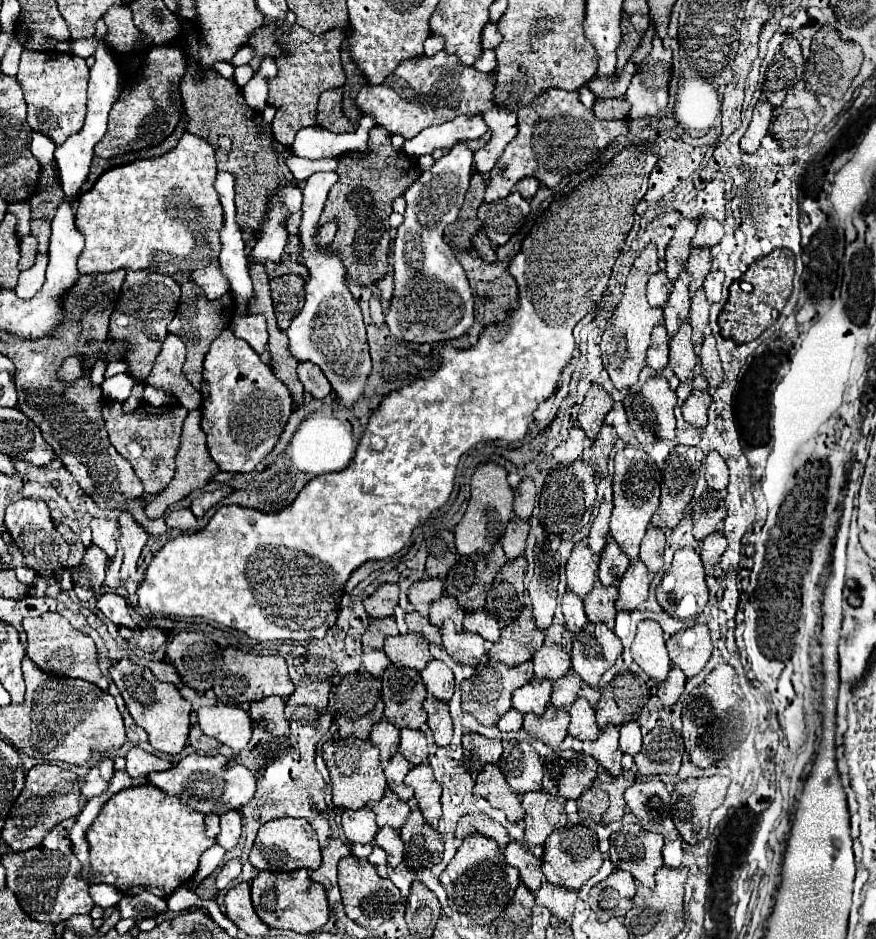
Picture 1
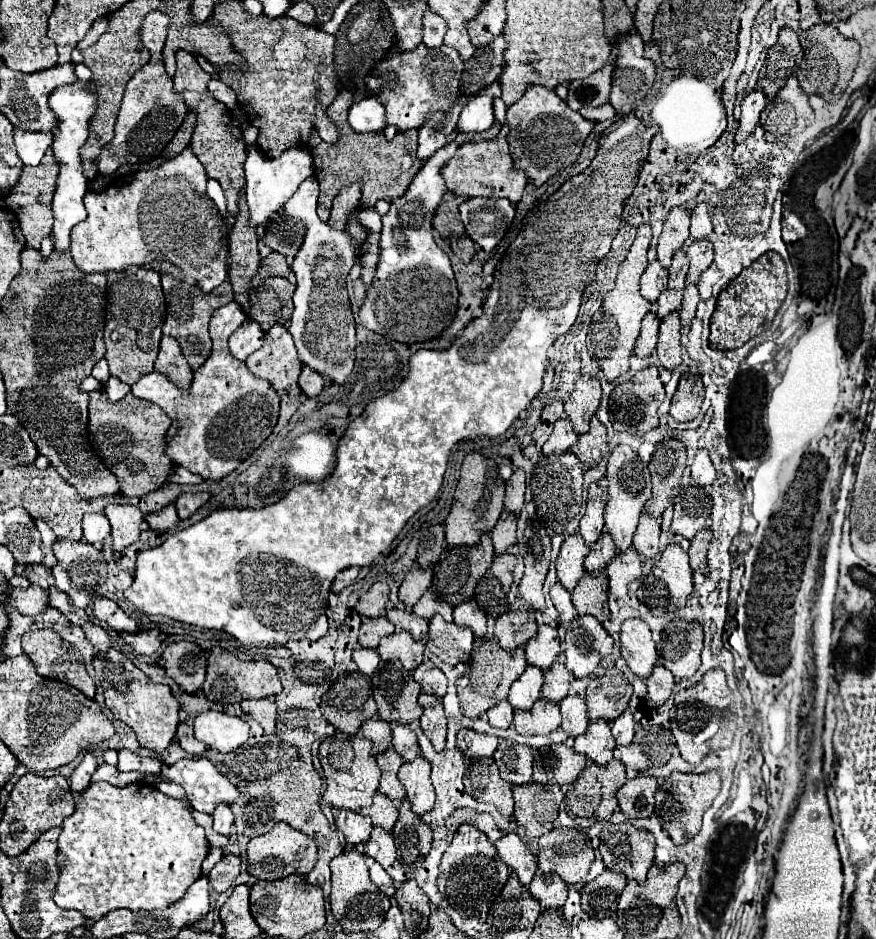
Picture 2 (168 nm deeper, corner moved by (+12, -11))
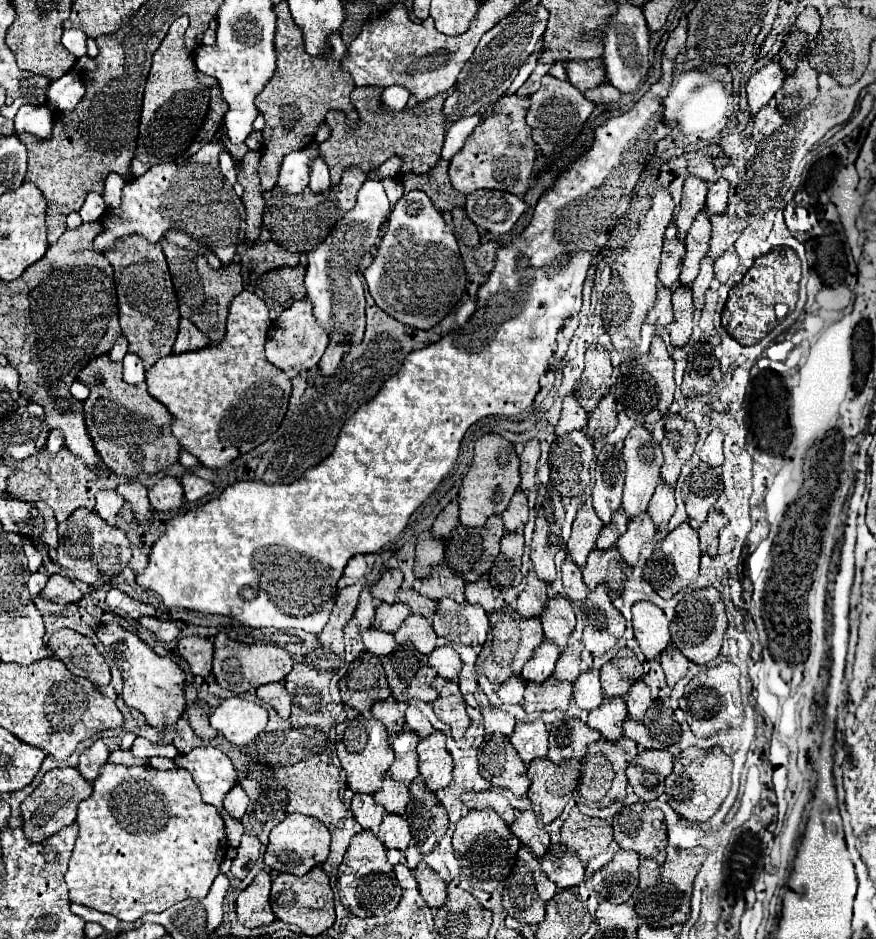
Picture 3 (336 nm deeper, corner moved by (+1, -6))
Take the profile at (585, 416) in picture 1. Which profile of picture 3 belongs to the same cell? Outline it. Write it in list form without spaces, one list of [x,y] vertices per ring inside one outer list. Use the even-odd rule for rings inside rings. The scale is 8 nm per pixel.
[[[594,346],[588,348],[586,350],[586,368],[574,390],[576,400],[588,414],[594,412],[596,404],[608,394],[608,388],[612,384],[610,376],[612,376],[610,354],[602,348],[594,348]]]

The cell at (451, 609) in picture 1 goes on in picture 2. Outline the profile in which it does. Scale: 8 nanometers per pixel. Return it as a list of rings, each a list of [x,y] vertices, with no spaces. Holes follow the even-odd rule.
[[[427,589],[423,593],[423,597],[413,607],[413,613],[417,613],[419,617],[425,617],[425,619],[433,617],[433,613],[441,613],[447,621],[453,621],[453,607],[449,607],[447,601],[439,599],[433,589]]]

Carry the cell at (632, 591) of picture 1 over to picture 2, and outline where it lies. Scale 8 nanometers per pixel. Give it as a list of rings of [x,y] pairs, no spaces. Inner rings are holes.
[[[631,547],[625,553],[617,553],[613,561],[609,561],[605,571],[609,575],[609,595],[613,597],[627,595],[629,581],[641,577],[641,557],[637,549]]]

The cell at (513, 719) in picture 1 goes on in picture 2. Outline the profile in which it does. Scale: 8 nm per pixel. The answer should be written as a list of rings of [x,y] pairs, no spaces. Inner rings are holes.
[[[503,699],[497,705],[493,705],[493,709],[487,711],[487,719],[497,729],[509,729],[511,719],[513,719],[513,707],[509,707],[509,701]]]

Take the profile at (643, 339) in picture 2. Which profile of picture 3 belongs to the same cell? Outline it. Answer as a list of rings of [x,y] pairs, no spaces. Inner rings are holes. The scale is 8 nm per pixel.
[[[664,286],[658,288],[656,304],[654,304],[654,308],[648,312],[648,318],[646,318],[646,322],[648,322],[650,326],[654,326],[656,330],[666,328],[666,326],[672,322],[670,296],[672,296],[672,290],[670,290],[670,288],[664,288]]]

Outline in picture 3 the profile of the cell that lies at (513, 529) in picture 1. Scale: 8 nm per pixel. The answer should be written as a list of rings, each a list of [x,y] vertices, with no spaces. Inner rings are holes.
[[[518,490],[512,496],[508,508],[502,512],[502,520],[504,520],[506,532],[516,532],[516,530],[526,526],[526,522],[528,522],[528,502],[526,502],[524,492]]]

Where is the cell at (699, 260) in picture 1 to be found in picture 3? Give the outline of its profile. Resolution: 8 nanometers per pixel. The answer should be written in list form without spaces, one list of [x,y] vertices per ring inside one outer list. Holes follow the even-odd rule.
[[[716,214],[716,216],[710,216],[710,224],[712,224],[710,256],[716,260],[730,246],[734,246],[740,232],[744,230],[744,222],[738,220],[738,218],[730,218],[726,214]]]

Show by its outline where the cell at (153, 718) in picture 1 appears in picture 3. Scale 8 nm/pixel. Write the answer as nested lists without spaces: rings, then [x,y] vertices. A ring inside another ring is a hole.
[[[116,622],[96,626],[94,630],[96,630],[98,640],[104,646],[104,654],[114,660],[114,664],[118,666],[122,674],[122,680],[124,680],[122,698],[126,706],[140,710],[152,728],[164,730],[176,724],[176,720],[186,710],[186,702],[184,702],[186,674],[180,670],[180,666],[172,662],[170,658],[162,658],[156,652],[152,652],[136,634],[124,630]]]

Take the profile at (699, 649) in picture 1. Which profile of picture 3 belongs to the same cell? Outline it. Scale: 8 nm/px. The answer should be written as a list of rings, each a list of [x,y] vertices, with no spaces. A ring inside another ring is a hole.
[[[708,586],[702,590],[694,590],[684,596],[684,600],[676,606],[676,616],[670,624],[672,644],[694,664],[708,664],[712,662],[722,648],[722,638],[726,632],[726,614],[724,604],[720,600],[720,594]]]

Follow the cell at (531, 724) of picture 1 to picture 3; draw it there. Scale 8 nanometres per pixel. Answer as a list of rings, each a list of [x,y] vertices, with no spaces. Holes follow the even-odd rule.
[[[554,678],[544,684],[526,684],[524,692],[524,710],[530,712],[552,712],[552,710],[568,710],[572,686],[568,682],[558,682]]]

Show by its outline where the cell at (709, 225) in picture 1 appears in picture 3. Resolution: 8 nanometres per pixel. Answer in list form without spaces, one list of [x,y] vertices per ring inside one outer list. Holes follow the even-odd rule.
[[[718,180],[710,184],[708,196],[706,196],[706,214],[712,216],[712,214],[726,212],[726,202],[728,202],[728,182]]]

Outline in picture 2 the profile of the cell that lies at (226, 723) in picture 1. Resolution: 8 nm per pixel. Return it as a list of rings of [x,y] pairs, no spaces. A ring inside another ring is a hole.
[[[205,711],[195,719],[195,737],[221,753],[235,751],[249,737],[249,723],[221,711]]]

